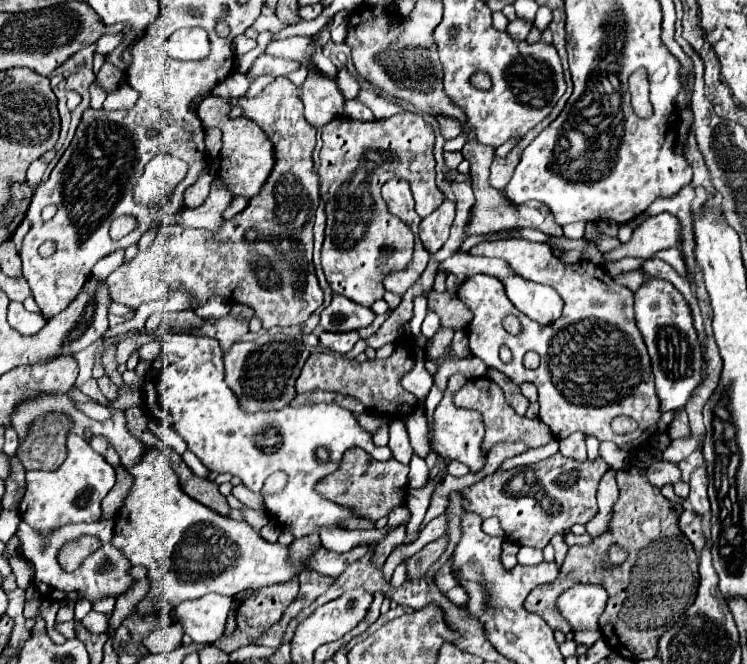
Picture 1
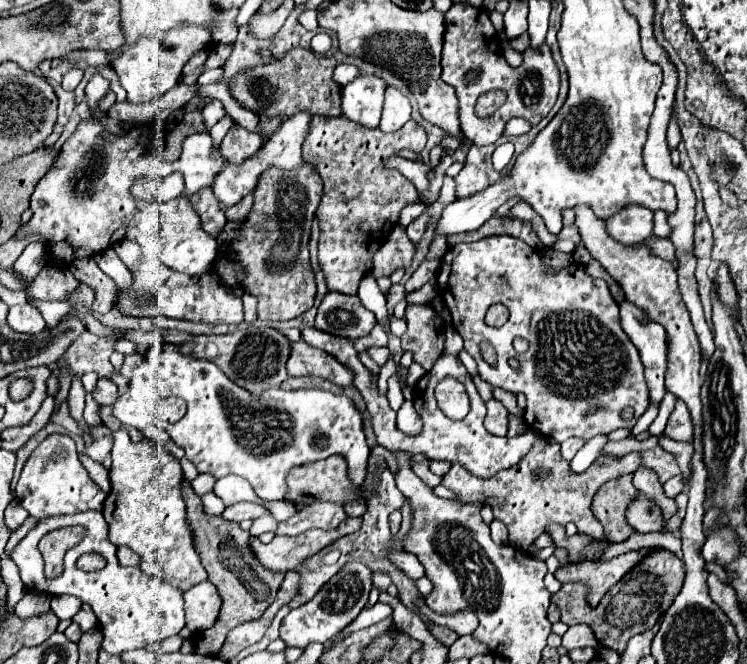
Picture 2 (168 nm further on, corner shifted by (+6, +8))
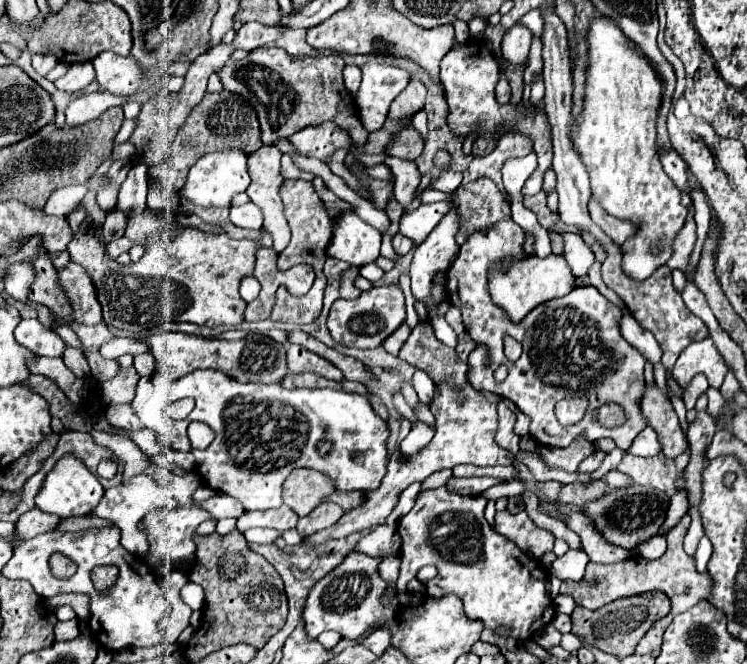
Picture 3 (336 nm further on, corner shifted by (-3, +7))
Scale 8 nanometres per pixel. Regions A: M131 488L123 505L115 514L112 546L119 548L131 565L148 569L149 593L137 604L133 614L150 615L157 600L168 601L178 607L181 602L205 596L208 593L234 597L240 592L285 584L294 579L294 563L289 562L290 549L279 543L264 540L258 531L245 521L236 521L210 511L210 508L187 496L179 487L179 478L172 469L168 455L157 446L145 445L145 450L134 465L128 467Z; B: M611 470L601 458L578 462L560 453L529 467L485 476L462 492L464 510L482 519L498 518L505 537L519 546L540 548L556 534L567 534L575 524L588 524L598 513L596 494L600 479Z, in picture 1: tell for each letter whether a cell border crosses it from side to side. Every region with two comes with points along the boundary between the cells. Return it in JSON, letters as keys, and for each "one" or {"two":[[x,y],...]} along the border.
{"A":"one","B":"one"}

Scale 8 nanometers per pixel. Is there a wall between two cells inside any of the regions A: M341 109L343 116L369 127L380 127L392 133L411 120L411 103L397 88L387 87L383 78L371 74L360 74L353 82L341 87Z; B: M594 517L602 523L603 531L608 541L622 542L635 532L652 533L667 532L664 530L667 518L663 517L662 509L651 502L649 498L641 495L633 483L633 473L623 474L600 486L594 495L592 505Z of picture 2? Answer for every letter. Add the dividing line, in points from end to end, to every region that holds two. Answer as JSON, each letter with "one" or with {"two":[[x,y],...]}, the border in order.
{"A":{"two":[[387,87],[383,92],[379,126]]},"B":{"two":[[641,495],[637,496],[625,511],[626,523],[633,530]]}}

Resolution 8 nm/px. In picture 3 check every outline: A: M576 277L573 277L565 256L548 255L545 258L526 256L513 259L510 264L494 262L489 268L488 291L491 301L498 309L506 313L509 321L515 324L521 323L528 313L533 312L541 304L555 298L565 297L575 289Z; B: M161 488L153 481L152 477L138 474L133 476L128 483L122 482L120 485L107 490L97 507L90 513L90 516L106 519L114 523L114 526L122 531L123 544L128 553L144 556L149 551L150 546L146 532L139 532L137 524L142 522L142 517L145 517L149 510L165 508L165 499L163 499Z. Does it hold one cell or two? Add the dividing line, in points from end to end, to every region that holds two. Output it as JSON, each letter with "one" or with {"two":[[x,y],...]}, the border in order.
{"A":"one","B":"one"}

